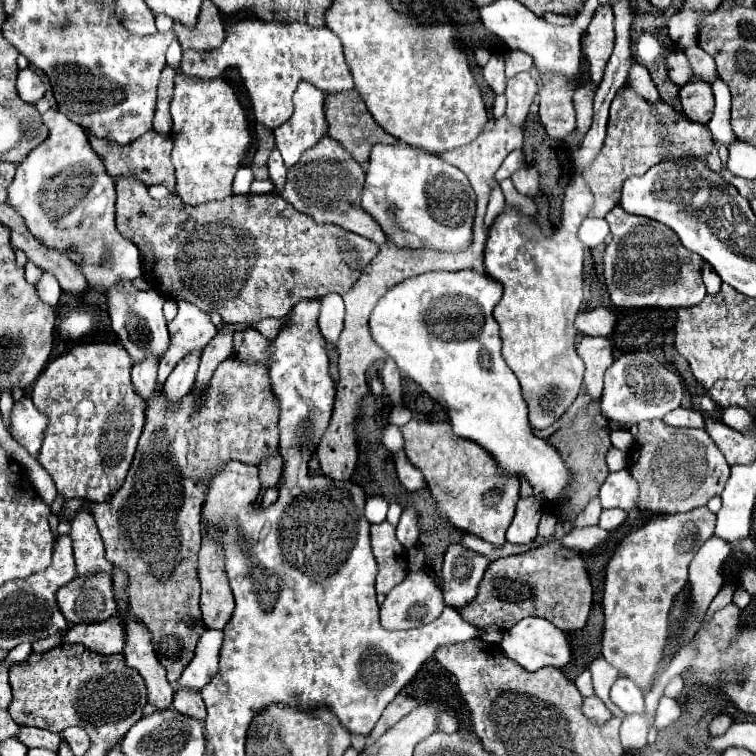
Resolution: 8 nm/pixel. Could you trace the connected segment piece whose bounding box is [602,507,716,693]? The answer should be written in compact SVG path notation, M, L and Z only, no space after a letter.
M696 507L676 515L658 515L624 537L608 561L602 599L606 615L602 655L620 675L632 679L642 693L652 689L654 675L664 657L672 601L688 581L692 557L714 535L714 523L716 515L708 507Z

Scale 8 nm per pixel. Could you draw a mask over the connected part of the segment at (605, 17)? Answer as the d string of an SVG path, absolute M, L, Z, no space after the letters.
M610 5L596 9L584 37L582 37L582 55L590 69L590 81L600 85L608 57L614 49L614 15Z

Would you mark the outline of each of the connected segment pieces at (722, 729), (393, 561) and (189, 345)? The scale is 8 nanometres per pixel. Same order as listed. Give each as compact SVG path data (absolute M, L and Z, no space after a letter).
M716 715L716 717L712 719L712 723L710 723L710 735L712 735L712 737L724 735L730 725L732 725L732 717L730 717L730 715Z
M384 521L380 525L372 525L372 551L378 561L378 579L376 579L376 591L388 593L394 585L404 581L408 573L404 547L394 535L394 527Z
M176 301L176 303L178 303L178 315L174 321L168 323L170 349L160 359L160 367L158 367L160 385L164 385L174 365L178 365L186 355L194 351L202 351L218 333L208 313L200 311L196 305L186 301Z

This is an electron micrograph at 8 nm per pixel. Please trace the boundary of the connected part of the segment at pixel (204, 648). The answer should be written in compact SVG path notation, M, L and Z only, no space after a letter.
M208 629L200 637L196 655L190 661L190 665L184 669L178 681L178 689L202 691L202 687L212 681L212 677L218 671L218 653L222 647L222 637L224 633L220 629Z

